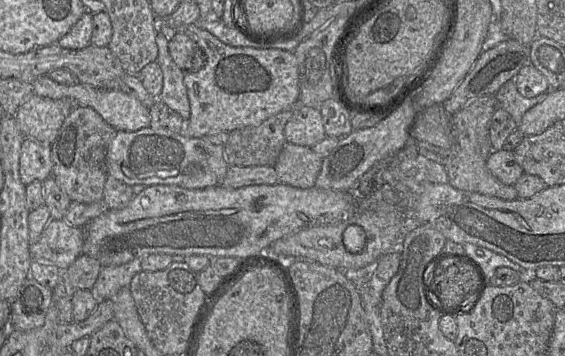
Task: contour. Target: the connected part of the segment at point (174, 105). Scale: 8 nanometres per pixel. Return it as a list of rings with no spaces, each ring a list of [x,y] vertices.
[[[157,33],[156,42],[158,46],[157,62],[163,72],[163,88],[158,99],[163,101],[171,112],[178,113],[183,120],[188,121],[190,117],[190,103],[187,88],[184,84],[185,72],[173,61],[169,53],[169,40],[164,33]]]

